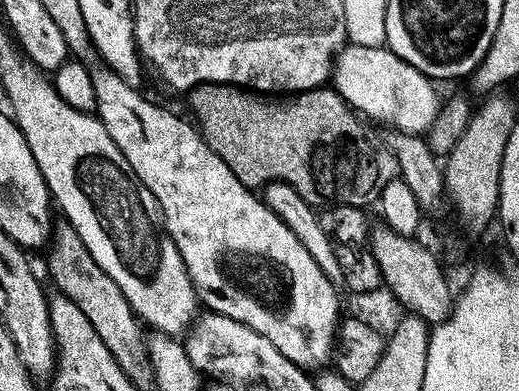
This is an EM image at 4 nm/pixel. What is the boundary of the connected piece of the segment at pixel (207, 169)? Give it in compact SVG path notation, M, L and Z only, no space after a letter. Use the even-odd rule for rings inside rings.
M96 63L96 66L92 65L89 68L89 77L94 87L95 116L99 117L100 122L106 127L110 139L114 139L114 143L118 143L118 151L122 151L122 155L126 155L126 163L130 163L130 167L134 167L134 175L138 175L138 179L142 179L142 183L159 203L160 213L164 216L164 229L182 255L182 263L190 275L197 298L203 304L205 301L208 304L205 306L211 312L226 315L238 323L246 323L246 327L258 331L258 335L266 335L266 339L270 339L270 343L274 343L274 347L278 347L278 351L282 351L282 355L286 355L286 359L290 359L295 365L312 371L315 365L324 365L327 361L329 364L334 353L338 326L342 320L340 297L336 294L337 286L334 282L324 274L322 267L318 267L318 263L314 263L314 259L310 259L310 251L306 251L306 247L302 247L302 243L298 243L298 235L294 235L294 231L290 231L290 227L286 227L286 223L282 223L282 219L278 219L278 215L274 215L274 211L270 211L263 200L253 190L247 189L236 178L234 171L230 171L230 167L226 167L226 163L222 163L222 159L218 159L218 155L214 155L214 151L210 151L207 143L200 138L199 129L191 120L185 119L183 121L178 114L171 113L170 110L163 109L162 106L155 105L152 101L147 101L140 89L131 89L113 69L109 69L103 63Z

